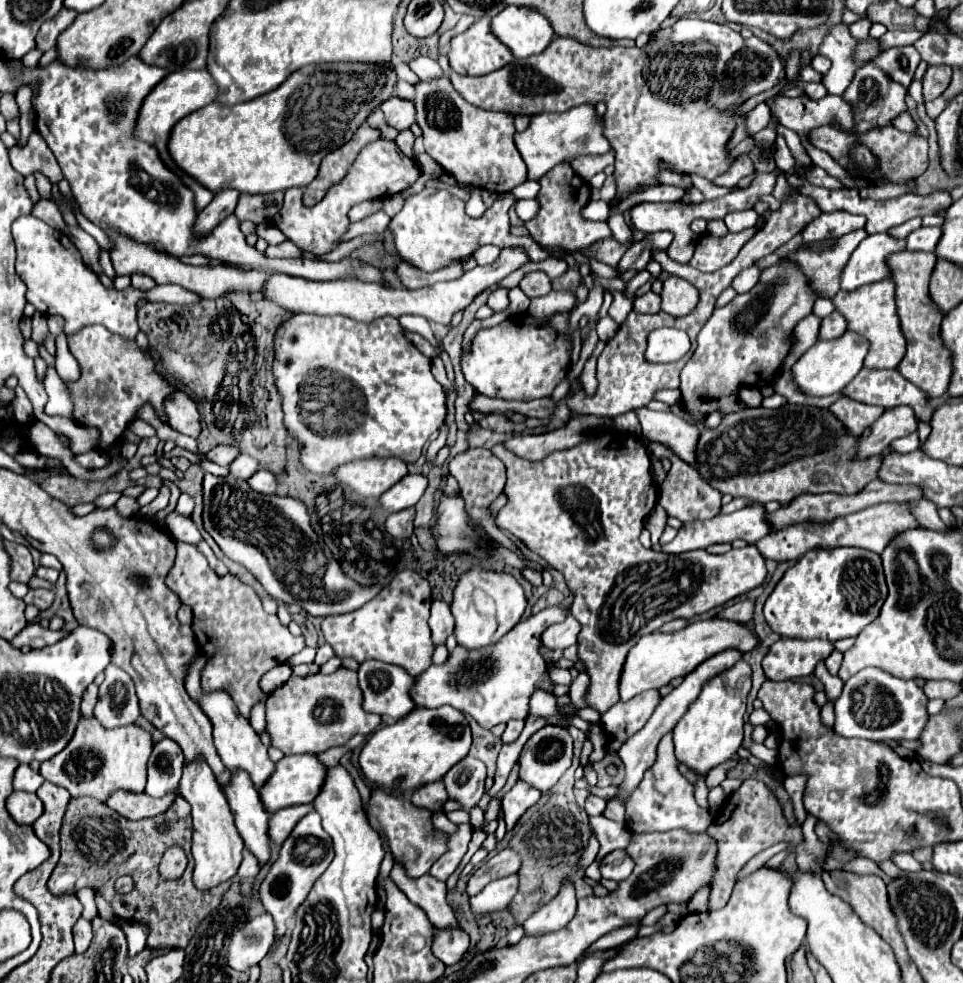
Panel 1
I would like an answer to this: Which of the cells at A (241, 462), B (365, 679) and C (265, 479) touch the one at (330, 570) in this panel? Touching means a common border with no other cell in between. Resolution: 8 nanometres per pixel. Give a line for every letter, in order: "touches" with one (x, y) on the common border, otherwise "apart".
A: touches (238, 477)
B: apart
C: touches (258, 491)

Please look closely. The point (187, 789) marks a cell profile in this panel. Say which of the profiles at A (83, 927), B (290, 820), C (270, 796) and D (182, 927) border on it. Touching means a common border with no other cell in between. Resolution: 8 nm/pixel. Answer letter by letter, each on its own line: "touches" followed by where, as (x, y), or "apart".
A: apart
B: apart
C: apart
D: touches (191, 851)

